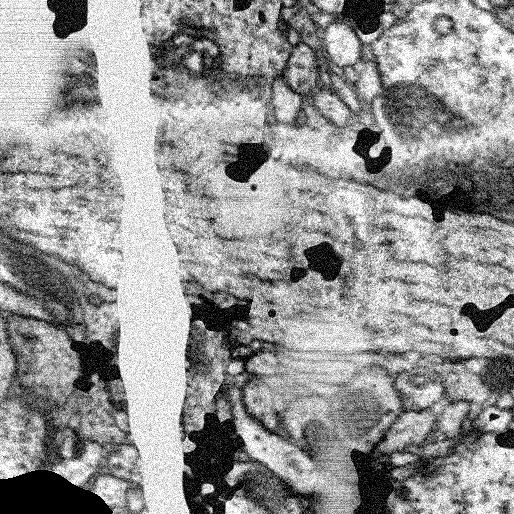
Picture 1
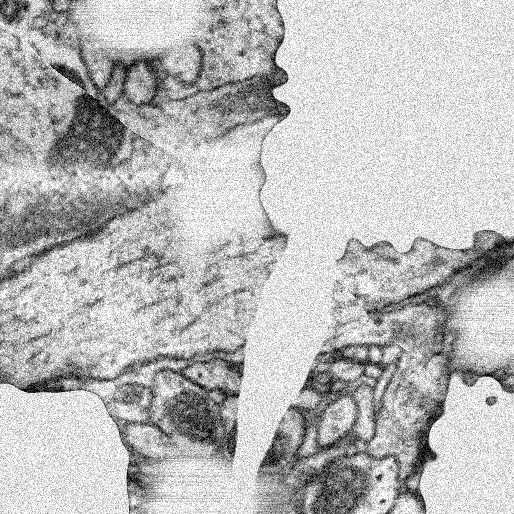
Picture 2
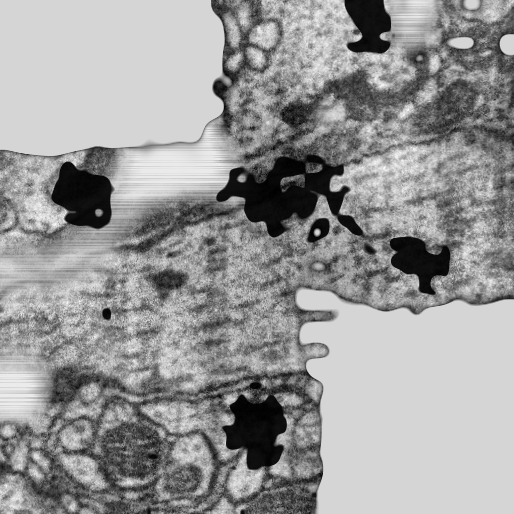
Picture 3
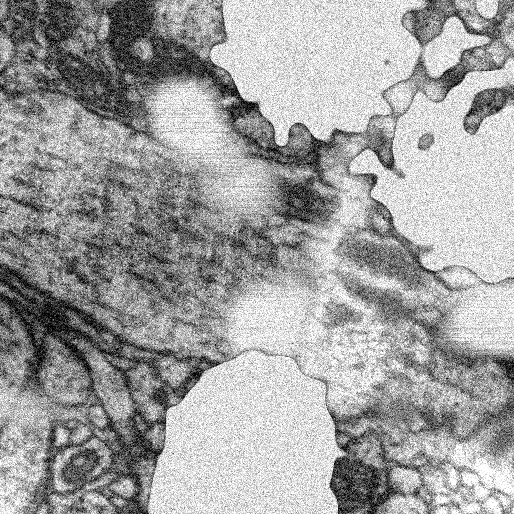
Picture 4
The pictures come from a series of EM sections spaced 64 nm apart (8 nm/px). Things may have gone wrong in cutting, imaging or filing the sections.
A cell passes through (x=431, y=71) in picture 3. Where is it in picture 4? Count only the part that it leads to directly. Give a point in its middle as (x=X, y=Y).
(x=104, y=28)

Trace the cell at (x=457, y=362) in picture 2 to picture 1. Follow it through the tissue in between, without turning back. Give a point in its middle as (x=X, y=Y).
(x=49, y=365)

